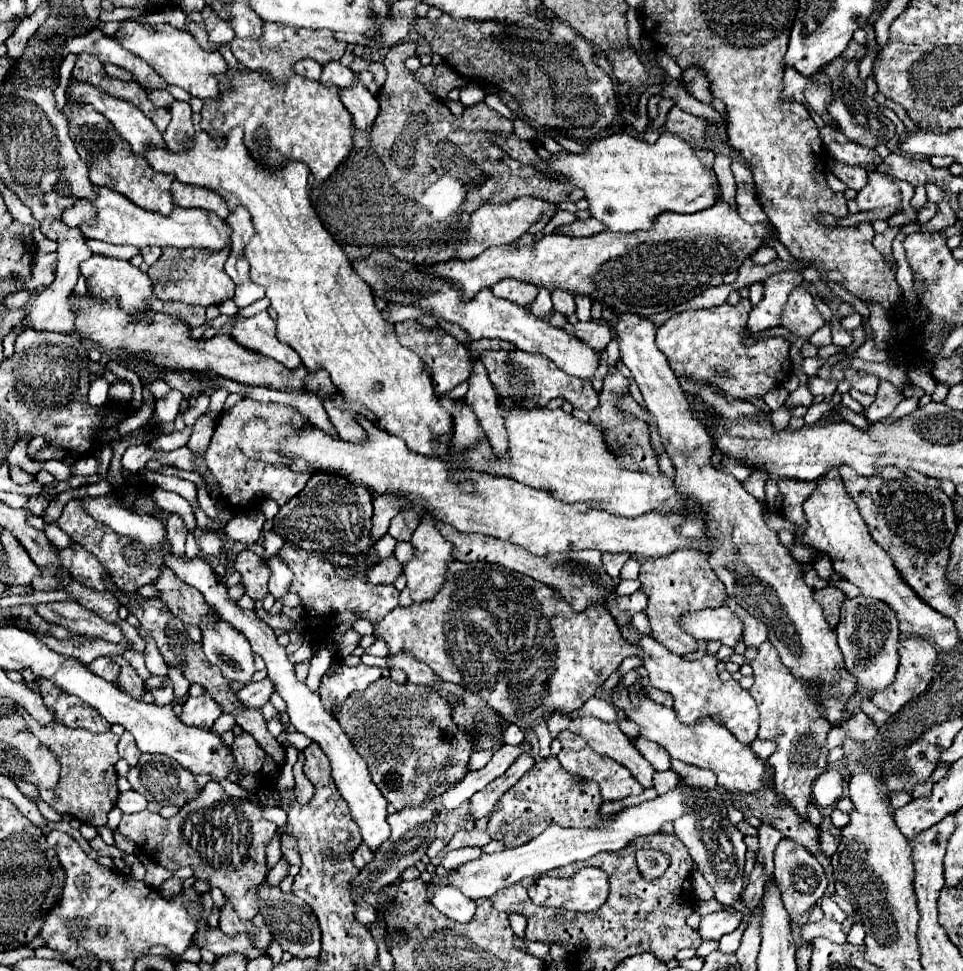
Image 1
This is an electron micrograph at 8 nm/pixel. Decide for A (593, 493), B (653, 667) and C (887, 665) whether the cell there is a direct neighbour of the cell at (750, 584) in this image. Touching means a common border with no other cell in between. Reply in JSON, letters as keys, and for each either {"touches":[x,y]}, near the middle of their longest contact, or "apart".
{"A":{"touches":[676,488]},"B":"apart","C":{"touches":[838,646]}}

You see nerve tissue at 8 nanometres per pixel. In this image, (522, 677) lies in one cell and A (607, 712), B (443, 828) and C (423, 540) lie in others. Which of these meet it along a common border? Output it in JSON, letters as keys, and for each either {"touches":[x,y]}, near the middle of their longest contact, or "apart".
{"A":{"touches":[582,705]},"B":"apart","C":{"touches":[439,588]}}

